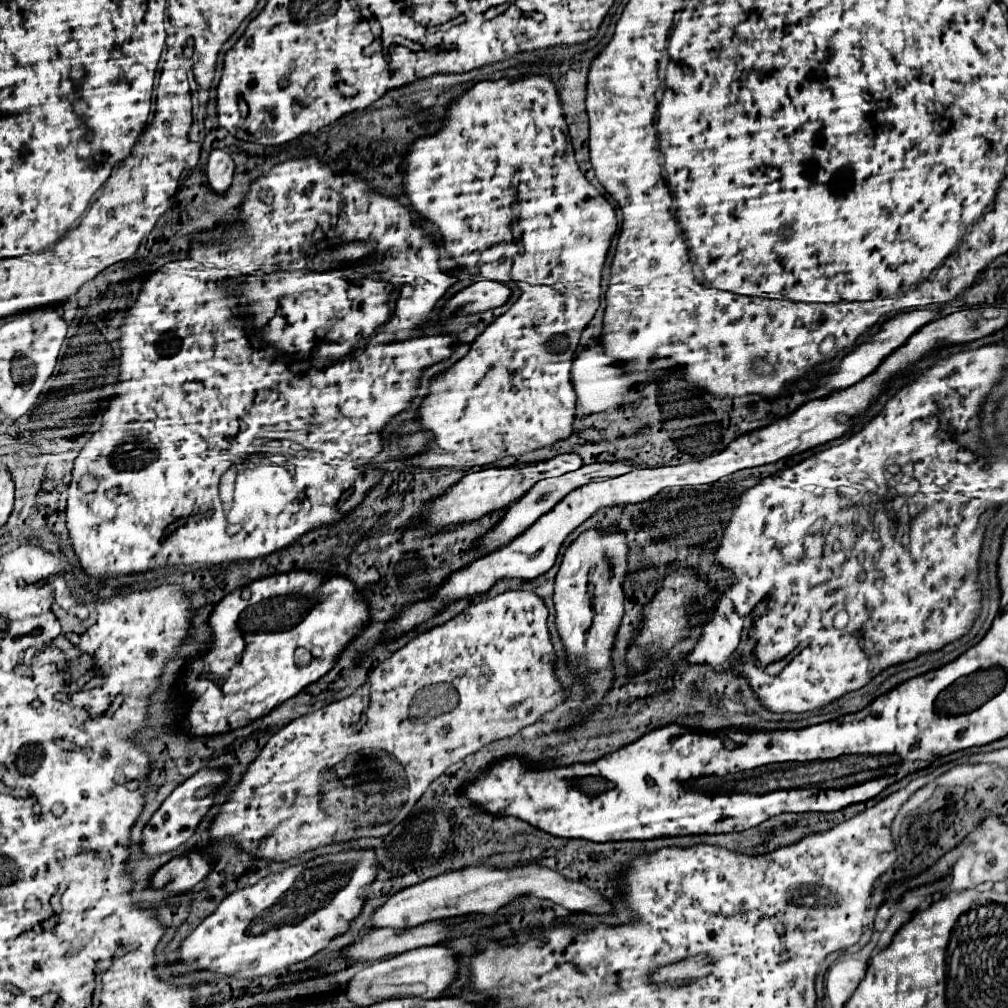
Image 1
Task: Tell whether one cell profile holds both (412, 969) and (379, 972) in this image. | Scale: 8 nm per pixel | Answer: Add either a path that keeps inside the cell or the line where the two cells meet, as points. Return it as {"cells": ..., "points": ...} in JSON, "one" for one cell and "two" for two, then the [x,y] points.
{"cells":"one","points":[[409,970]]}

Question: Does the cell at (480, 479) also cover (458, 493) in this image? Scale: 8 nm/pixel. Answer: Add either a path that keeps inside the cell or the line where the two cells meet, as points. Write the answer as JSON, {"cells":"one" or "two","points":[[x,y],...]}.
{"cells":"one","points":[[467,486]]}

